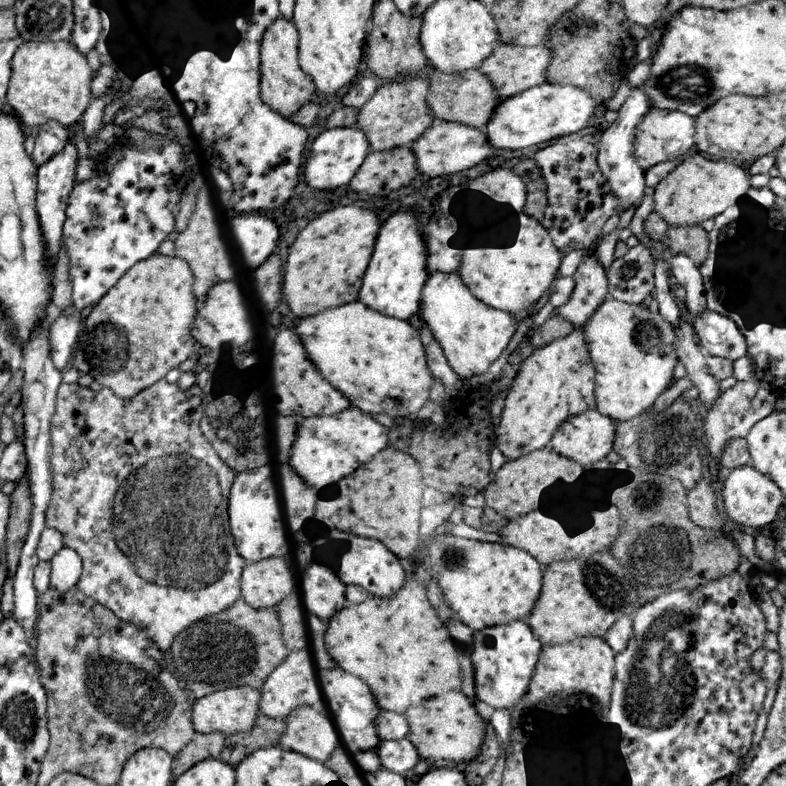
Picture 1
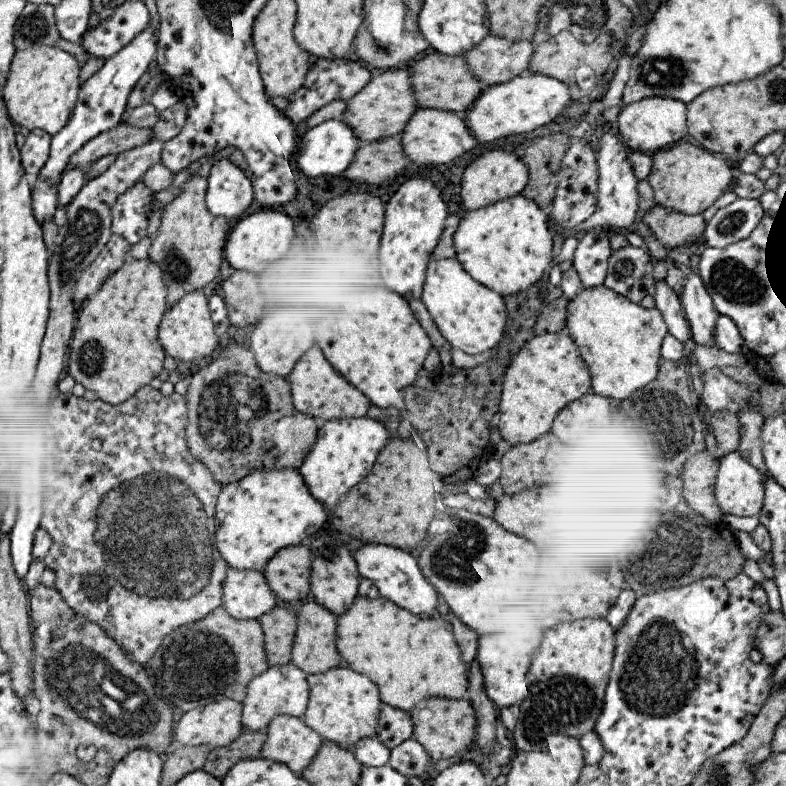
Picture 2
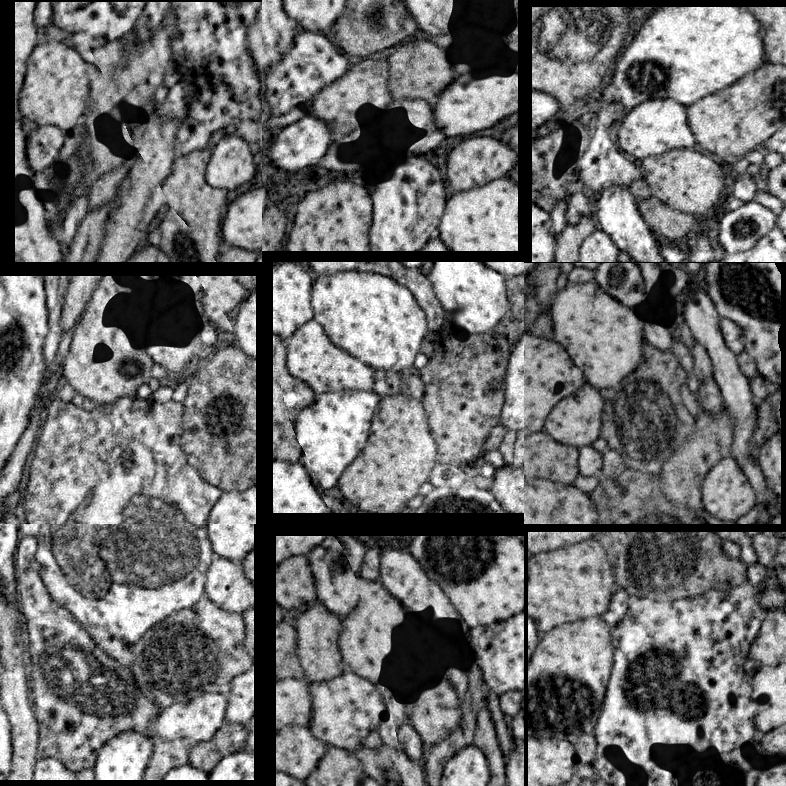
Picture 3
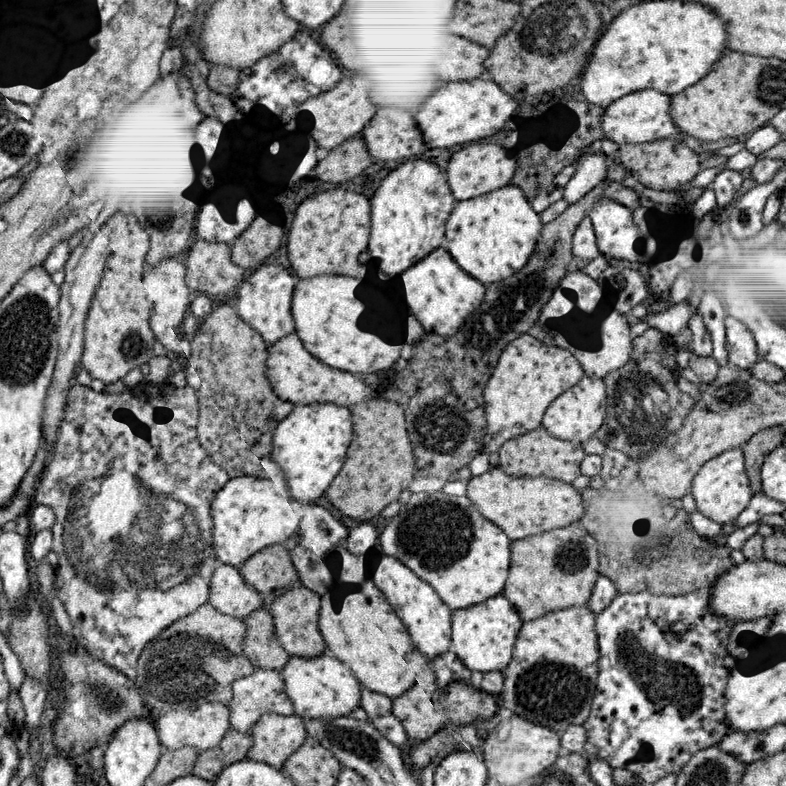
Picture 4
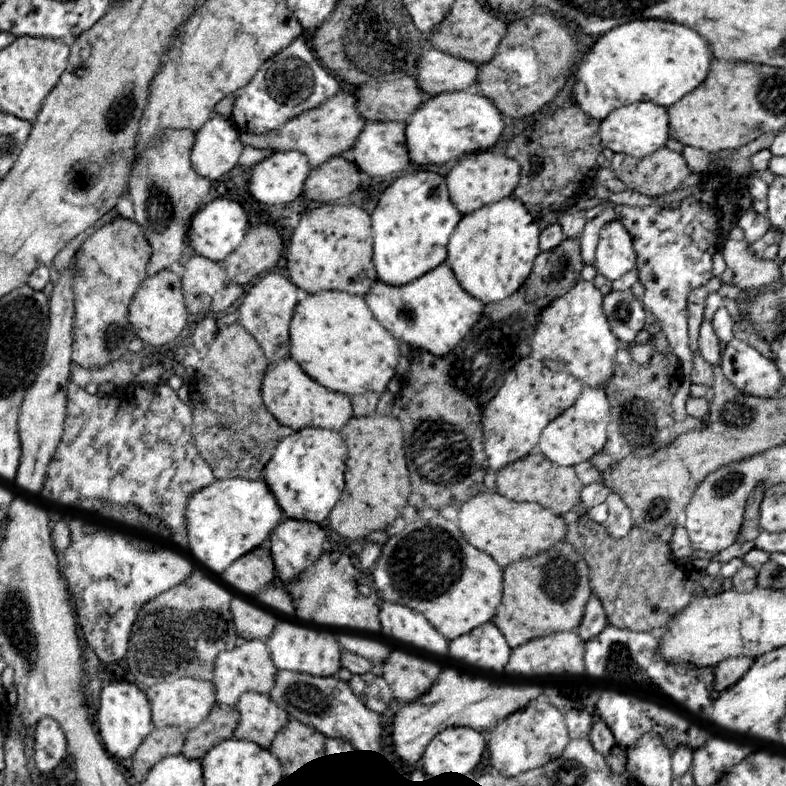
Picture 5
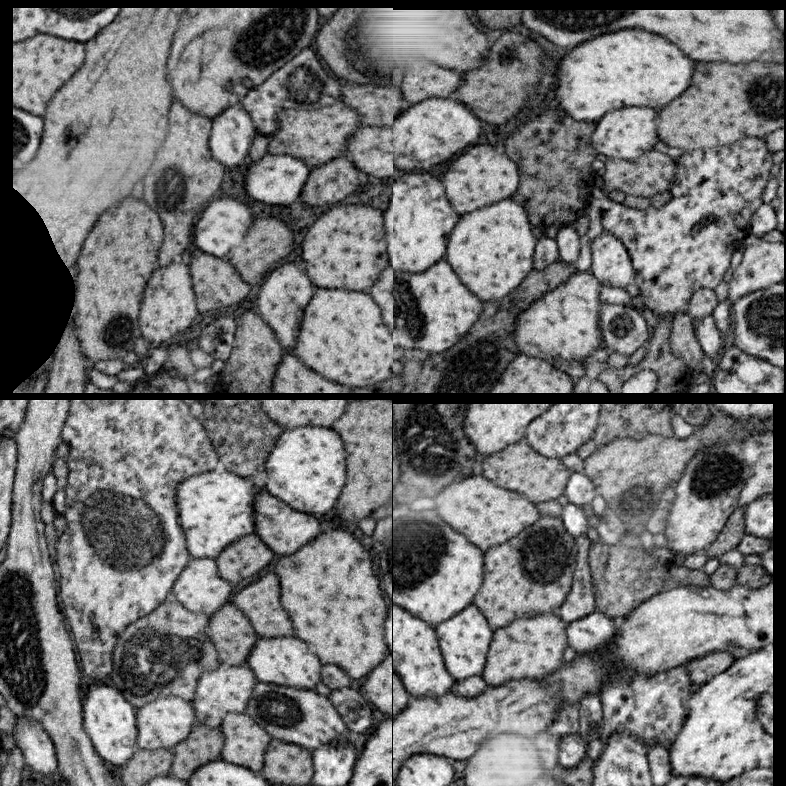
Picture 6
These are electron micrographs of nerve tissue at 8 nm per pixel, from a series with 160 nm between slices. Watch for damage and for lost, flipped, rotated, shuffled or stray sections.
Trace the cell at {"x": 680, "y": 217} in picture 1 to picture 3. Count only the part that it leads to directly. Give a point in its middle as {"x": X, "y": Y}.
{"x": 688, "y": 180}

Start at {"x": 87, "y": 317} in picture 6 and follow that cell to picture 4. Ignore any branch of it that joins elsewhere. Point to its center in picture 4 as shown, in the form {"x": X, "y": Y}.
{"x": 117, "y": 337}

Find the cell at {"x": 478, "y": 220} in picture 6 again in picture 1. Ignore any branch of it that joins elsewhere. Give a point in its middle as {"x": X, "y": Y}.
{"x": 508, "y": 264}

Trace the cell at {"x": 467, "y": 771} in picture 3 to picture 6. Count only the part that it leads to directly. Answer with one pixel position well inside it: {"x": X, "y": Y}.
{"x": 424, "y": 776}

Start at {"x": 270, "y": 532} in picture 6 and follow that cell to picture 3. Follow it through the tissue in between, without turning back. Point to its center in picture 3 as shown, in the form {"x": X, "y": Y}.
{"x": 341, "y": 578}

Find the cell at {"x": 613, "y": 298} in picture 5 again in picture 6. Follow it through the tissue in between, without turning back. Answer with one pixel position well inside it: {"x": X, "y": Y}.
{"x": 622, "y": 329}

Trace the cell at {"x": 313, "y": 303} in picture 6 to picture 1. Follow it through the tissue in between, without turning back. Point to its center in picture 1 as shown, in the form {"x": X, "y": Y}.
{"x": 376, "y": 361}

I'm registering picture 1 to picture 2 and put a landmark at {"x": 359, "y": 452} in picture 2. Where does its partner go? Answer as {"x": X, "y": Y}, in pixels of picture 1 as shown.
{"x": 337, "y": 448}

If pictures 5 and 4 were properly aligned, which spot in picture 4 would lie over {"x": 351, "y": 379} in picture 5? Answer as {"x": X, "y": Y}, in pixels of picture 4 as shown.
{"x": 348, "y": 357}

